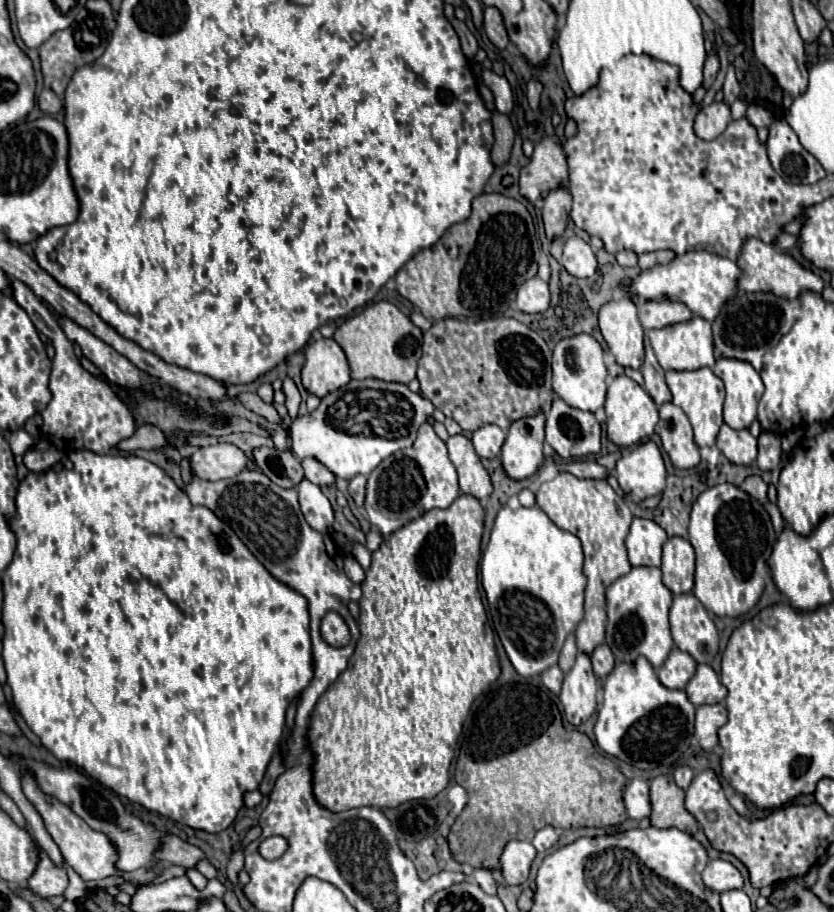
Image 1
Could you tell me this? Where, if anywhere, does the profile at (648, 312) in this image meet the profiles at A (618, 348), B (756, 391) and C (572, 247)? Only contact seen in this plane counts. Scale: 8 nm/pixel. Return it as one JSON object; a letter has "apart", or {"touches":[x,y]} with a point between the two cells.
{"A":{"touches":[638,318]},"B":"apart","C":"apart"}

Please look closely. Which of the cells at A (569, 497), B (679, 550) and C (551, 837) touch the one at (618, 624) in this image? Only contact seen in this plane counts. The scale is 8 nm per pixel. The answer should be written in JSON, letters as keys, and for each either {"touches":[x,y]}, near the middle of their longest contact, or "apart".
{"A":{"touches":[604,601]},"B":{"touches":[663,582]},"C":"apart"}

